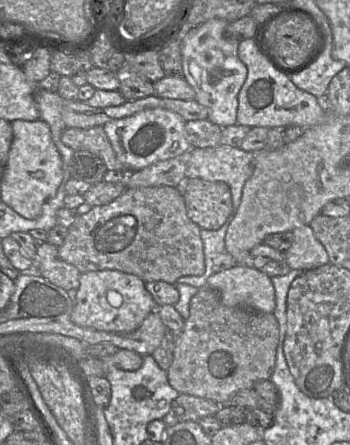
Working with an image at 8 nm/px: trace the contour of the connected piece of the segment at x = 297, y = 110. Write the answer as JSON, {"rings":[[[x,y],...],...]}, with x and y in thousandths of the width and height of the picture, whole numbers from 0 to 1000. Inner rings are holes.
{"rings":[[[720,85],[683,94],[680,126],[706,151],[706,173],[680,211],[674,279],[769,290],[840,281],[877,290],[931,272],[926,227],[854,200],[831,182],[831,171],[791,160],[740,119]]]}

